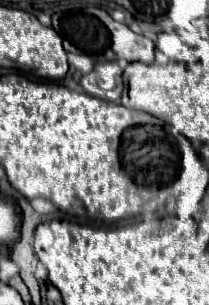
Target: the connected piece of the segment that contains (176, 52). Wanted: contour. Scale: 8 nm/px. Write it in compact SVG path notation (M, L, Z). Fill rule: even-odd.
M171 32L171 34L159 34L159 40L157 40L157 48L167 56L167 58L171 58L171 60L177 60L177 62L185 62L185 60L189 60L189 56L183 56L185 52L183 52L183 48L179 50L179 42L183 44L183 40L175 34L175 32Z

